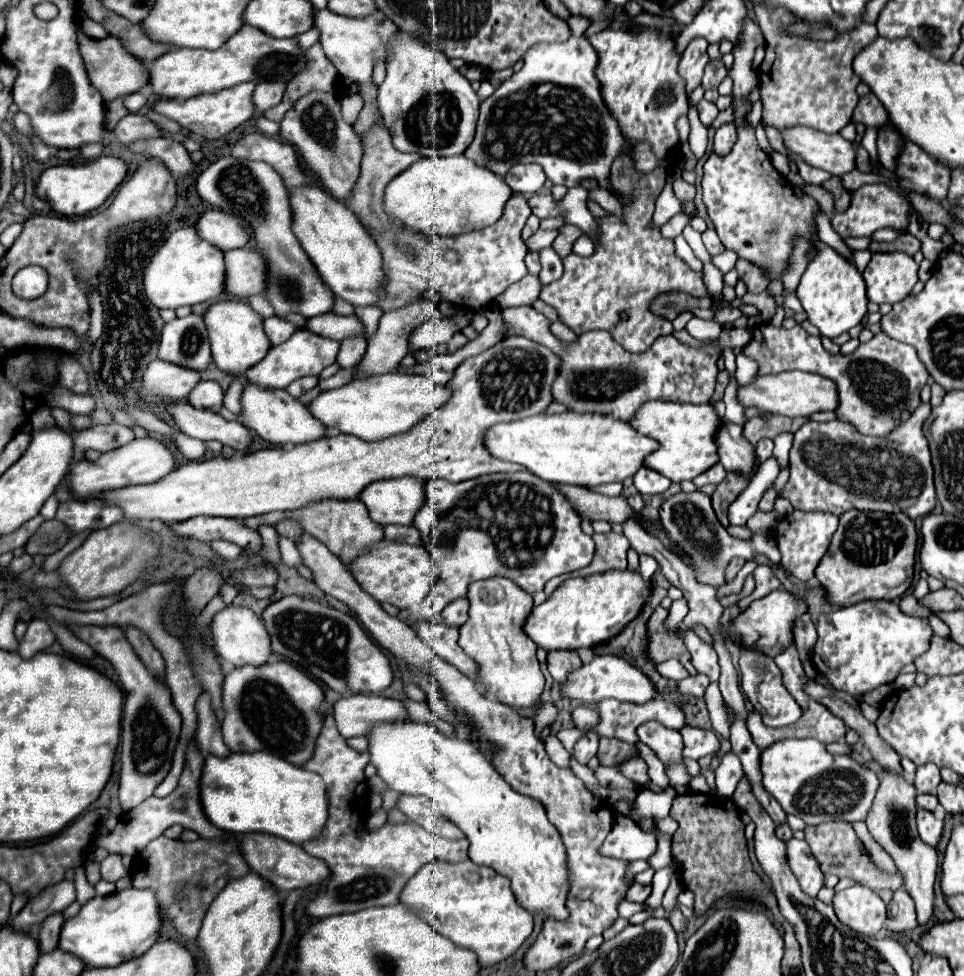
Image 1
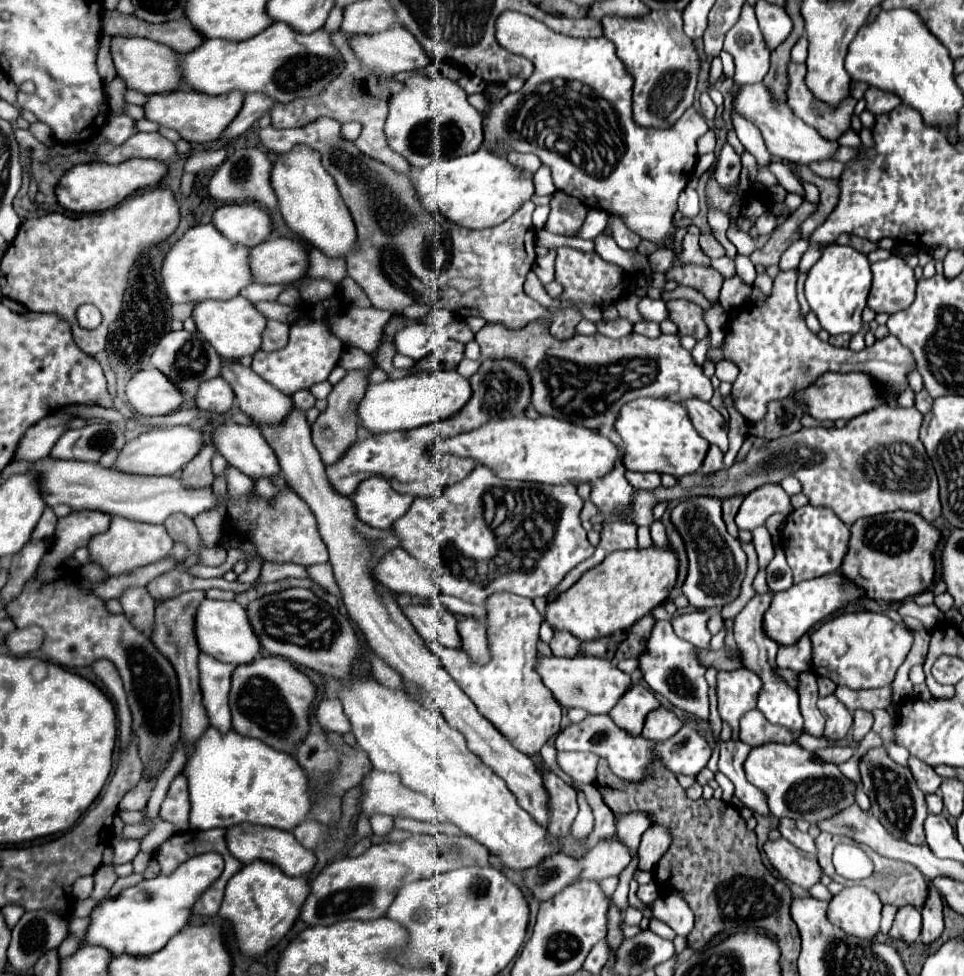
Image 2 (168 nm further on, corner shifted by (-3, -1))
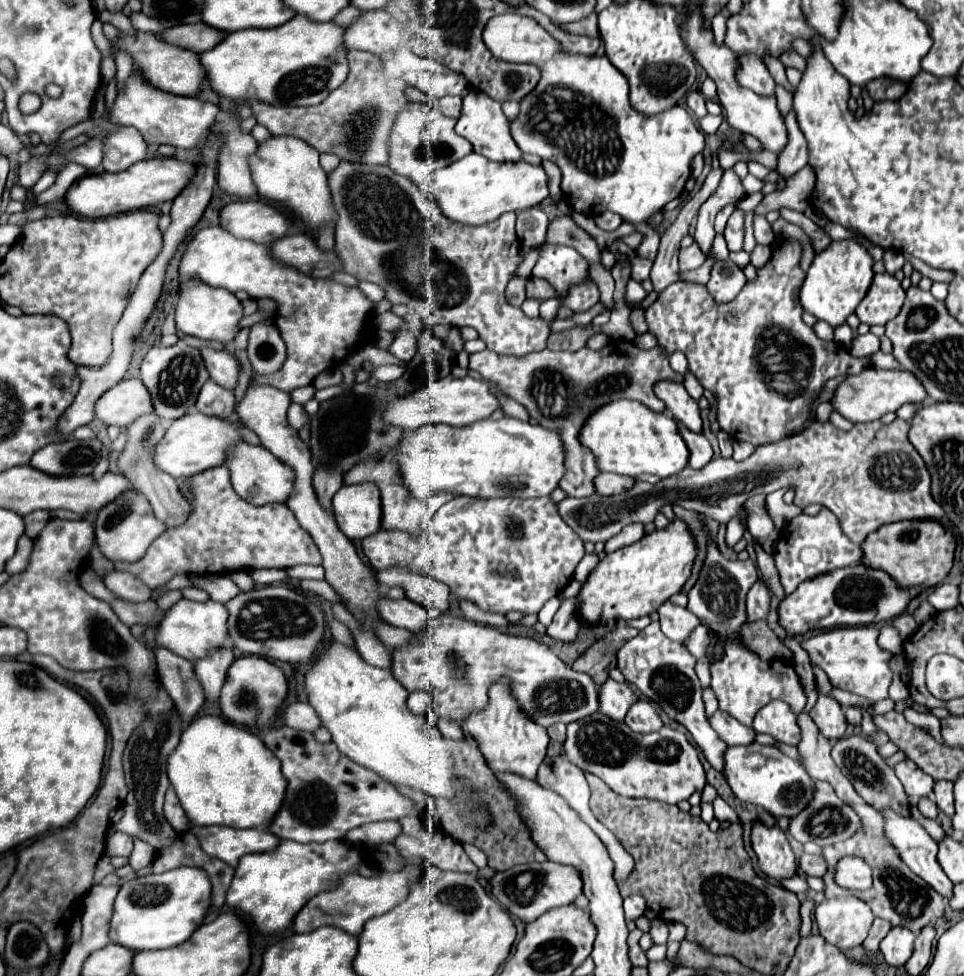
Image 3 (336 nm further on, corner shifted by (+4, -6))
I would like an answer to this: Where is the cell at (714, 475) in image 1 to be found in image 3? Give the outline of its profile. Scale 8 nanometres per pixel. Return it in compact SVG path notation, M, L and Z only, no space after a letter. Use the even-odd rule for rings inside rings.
M679 424L679 430L681 430L681 434L683 434L685 442L687 442L687 448L691 452L689 466L695 468L695 470L701 470L713 458L713 448L711 448L709 440L703 434L691 434L683 424Z

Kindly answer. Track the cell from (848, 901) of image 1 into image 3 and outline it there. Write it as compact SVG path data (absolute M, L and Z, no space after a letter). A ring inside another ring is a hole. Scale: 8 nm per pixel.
M853 894L823 900L815 908L815 918L821 936L843 952L861 946L875 920L867 902Z

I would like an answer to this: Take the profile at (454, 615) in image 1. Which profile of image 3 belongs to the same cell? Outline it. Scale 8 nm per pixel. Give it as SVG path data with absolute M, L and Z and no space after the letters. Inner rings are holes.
M447 614L433 618L431 630L425 630L417 638L415 646L397 648L391 654L391 672L409 692L429 692L433 698L431 710L437 716L461 722L471 712L481 710L487 702L487 686L499 680L499 676L513 680L515 698L545 728L555 722L569 724L599 710L599 686L595 680L585 672L573 670L545 644L531 638L507 636L495 628Z

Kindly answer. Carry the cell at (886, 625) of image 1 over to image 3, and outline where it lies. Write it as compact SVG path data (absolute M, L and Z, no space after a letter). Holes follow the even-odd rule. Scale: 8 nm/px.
M855 626L855 628L831 628L821 630L801 640L801 648L807 650L813 666L821 668L835 688L859 694L871 702L887 698L891 684L891 652L877 644L877 626Z

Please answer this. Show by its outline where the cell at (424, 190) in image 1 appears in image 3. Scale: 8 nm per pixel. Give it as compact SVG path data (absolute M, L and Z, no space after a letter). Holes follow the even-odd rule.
M471 152L459 162L435 170L431 174L429 194L447 218L467 226L485 226L505 212L521 212L537 206L549 196L549 190L547 174L541 166L533 166L529 162L493 162Z

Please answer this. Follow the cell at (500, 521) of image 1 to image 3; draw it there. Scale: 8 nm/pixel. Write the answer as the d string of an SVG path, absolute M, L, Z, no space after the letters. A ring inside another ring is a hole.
M457 496L445 506L441 506L441 510L433 518L433 528L427 528L421 534L379 530L363 538L361 546L375 570L403 564L409 570L429 574L431 578L447 584L455 600L469 600L481 610L499 614L507 614L511 610L519 610L523 614L539 612L549 598L557 596L559 590L569 584L579 560L585 556L583 540L563 522L551 496L527 500Z

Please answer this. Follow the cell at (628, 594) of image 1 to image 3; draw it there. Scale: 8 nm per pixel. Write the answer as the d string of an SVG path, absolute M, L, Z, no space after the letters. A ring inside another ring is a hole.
M673 520L663 530L645 534L639 542L607 554L587 576L579 594L579 618L589 626L613 624L617 620L633 620L649 616L663 602L681 590L691 574L695 544L681 520Z

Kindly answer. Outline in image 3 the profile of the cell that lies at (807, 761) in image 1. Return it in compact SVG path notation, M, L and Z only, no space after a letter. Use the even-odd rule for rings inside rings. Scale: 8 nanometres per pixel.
M753 742L751 746L727 748L725 780L739 800L755 804L775 818L797 816L811 804L815 792L815 782L799 760L791 760L779 748L761 746L757 742Z

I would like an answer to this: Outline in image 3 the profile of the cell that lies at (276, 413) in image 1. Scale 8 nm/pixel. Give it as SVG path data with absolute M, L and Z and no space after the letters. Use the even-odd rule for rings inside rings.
M203 348L201 354L211 378L219 386L227 390L235 390L239 378L239 364L235 356L231 356L227 350L211 350L211 348Z

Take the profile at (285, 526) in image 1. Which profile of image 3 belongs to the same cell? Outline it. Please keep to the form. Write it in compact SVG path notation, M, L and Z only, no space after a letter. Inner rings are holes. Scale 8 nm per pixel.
M213 466L207 468L195 476L189 478L187 486L193 492L195 498L195 510L187 518L187 522L179 528L165 530L147 550L147 554L135 562L135 564L123 564L115 562L115 570L121 572L131 572L137 576L141 582L145 582L151 590L157 586L167 584L175 574L229 574L233 570L253 570L253 568L293 568L299 564L321 564L319 558L319 548L315 546L313 538L299 526L295 520L293 512L285 504L265 504L265 506L255 506L243 498L237 496L237 492L231 486L229 472L225 466Z

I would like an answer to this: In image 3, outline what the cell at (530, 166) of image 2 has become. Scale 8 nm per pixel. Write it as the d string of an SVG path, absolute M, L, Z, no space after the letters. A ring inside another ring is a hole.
M471 90L463 98L463 112L461 112L461 118L455 126L455 130L473 144L473 152L477 152L489 160L495 160L495 162L521 162L523 152L515 146L515 140L511 138L507 126L509 126L509 120L503 114L501 104L495 102L493 98L489 98L487 94Z

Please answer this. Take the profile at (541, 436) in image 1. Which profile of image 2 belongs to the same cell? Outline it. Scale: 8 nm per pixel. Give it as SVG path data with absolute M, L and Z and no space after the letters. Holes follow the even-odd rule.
M512 417L512 419L496 419L480 425L474 431L460 433L448 439L442 439L434 445L432 453L436 457L456 455L470 457L478 465L494 471L496 477L514 479L514 481L534 481L534 483L586 483L604 477L618 457L616 445L612 445L606 437L596 435L590 429L580 425L572 425L554 417Z

